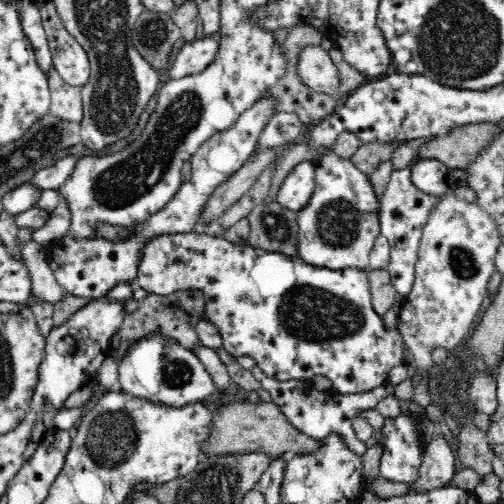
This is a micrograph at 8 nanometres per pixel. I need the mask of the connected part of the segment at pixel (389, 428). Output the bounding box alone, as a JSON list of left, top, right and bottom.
[379,415,423,483]

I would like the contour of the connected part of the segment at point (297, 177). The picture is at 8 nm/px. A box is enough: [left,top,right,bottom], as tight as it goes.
[276,160,315,212]

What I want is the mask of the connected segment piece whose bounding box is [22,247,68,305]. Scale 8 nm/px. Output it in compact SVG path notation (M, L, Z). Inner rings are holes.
M29 247L22 252L22 261L33 280L32 292L37 302L45 301L52 305L68 296L56 281L47 262L45 252L40 248Z

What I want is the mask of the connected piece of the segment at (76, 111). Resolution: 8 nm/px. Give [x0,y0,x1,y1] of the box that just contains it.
[47,66,83,125]

